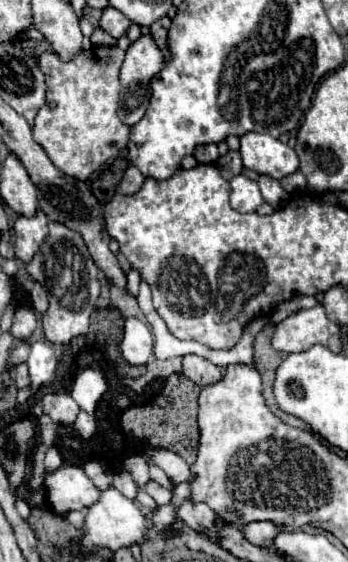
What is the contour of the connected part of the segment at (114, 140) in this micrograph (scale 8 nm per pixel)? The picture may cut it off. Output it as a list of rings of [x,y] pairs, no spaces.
[[[93,46],[91,50],[81,50],[69,62],[63,62],[57,52],[43,52],[39,56],[39,68],[45,74],[47,84],[47,102],[35,116],[33,138],[47,152],[53,166],[63,174],[69,174],[77,180],[87,180],[93,172],[99,170],[111,156],[127,148],[129,128],[117,118],[119,108],[119,70],[123,64],[125,52],[119,46]]]

